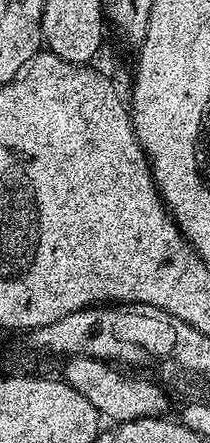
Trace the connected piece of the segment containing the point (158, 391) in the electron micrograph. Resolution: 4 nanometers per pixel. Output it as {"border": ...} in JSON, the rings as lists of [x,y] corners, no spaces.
{"border":[[[68,357],[60,373],[61,380],[67,381],[72,388],[80,391],[92,407],[101,413],[107,422],[135,421],[149,417],[166,417],[170,409],[170,397],[162,385],[145,381],[142,377],[125,377],[121,368],[99,361],[97,357]]]}

